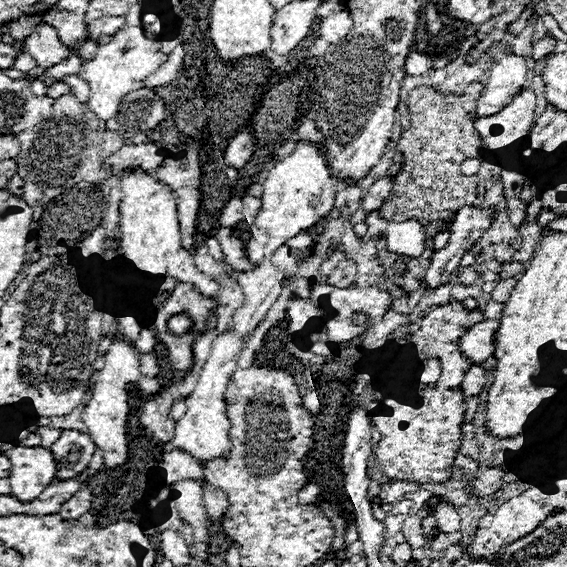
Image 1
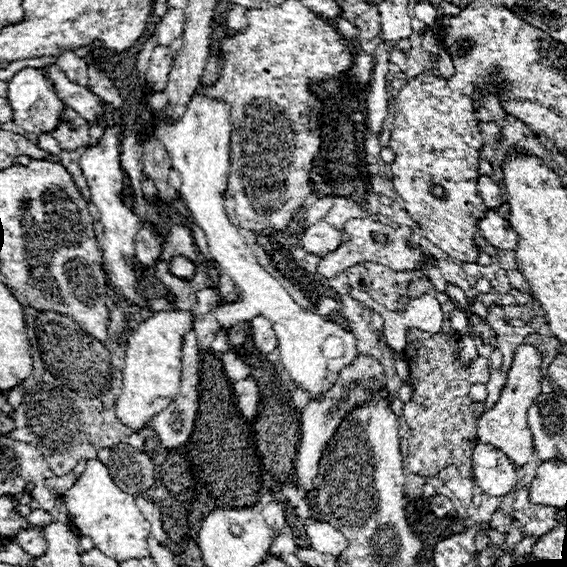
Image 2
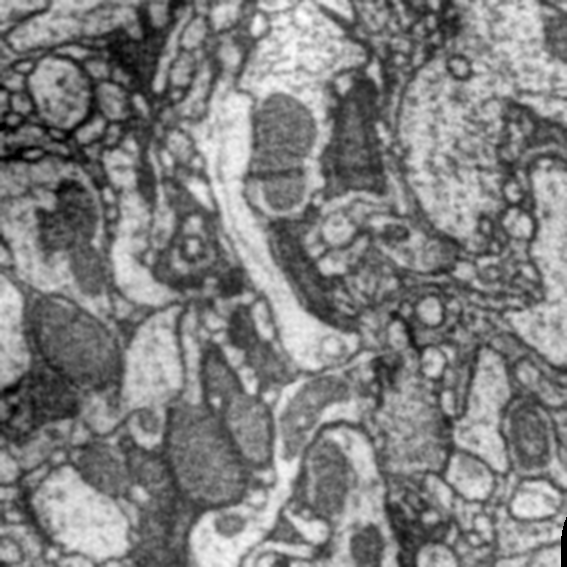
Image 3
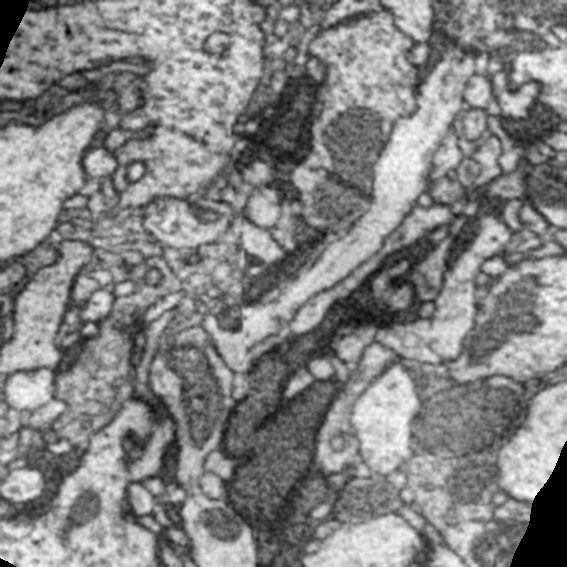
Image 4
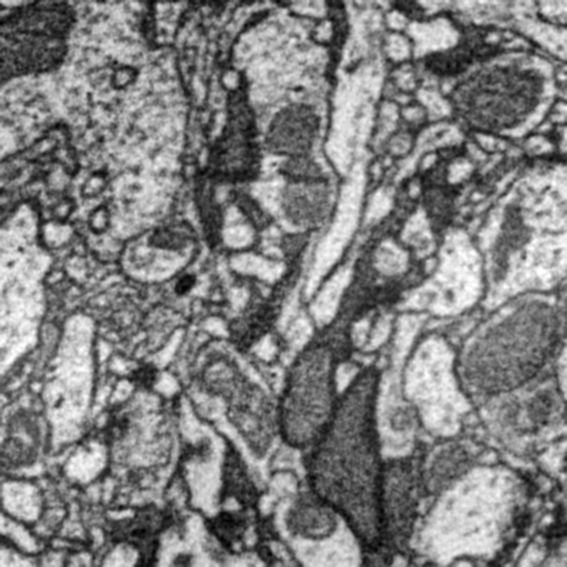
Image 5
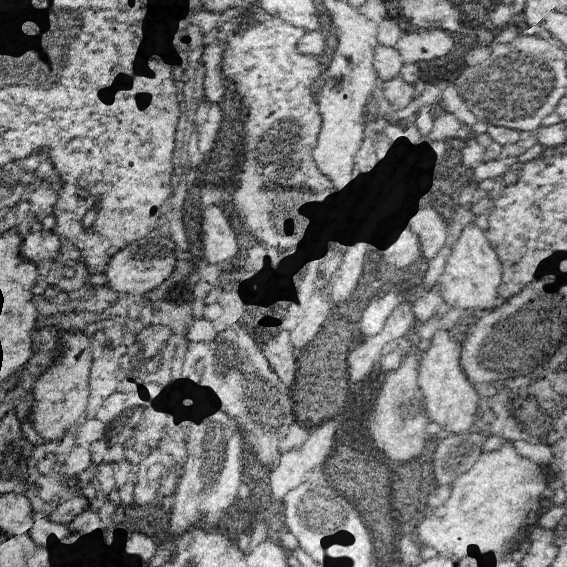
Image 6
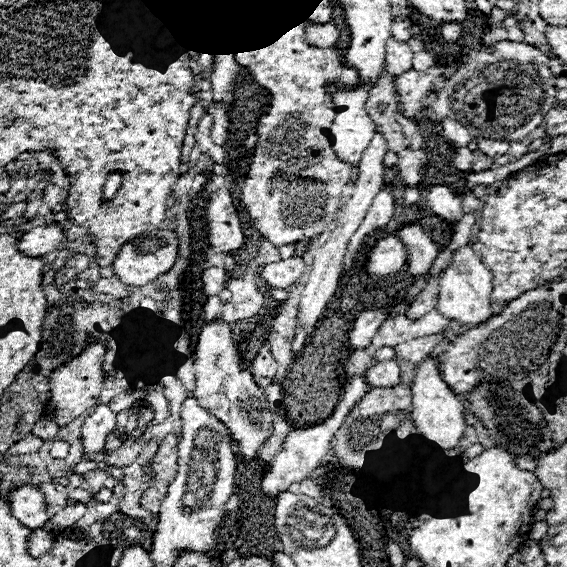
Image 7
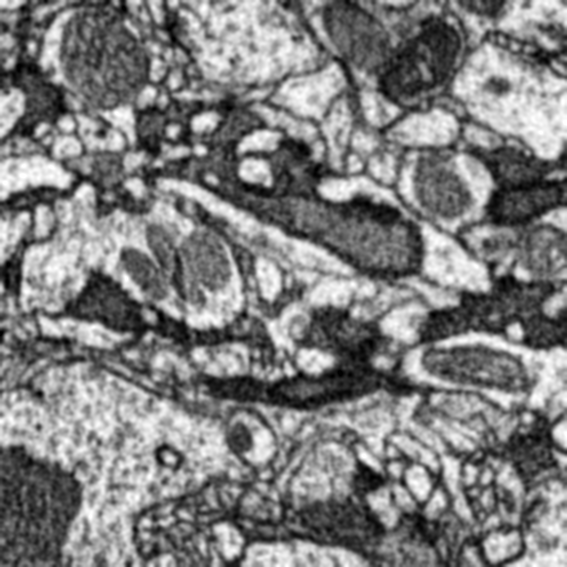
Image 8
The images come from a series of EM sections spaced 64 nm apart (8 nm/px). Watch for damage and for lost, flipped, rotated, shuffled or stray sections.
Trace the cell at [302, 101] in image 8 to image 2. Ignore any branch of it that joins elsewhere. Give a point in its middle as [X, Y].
[101, 169]

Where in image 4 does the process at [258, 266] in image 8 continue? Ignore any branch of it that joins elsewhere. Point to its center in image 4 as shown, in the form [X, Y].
[257, 243]

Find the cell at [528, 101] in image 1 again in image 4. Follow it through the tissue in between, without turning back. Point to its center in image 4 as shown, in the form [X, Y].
[40, 306]

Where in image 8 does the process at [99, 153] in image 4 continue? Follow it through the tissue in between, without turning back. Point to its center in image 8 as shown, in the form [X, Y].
[229, 539]

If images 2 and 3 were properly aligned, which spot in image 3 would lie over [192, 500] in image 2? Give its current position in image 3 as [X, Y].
[178, 497]

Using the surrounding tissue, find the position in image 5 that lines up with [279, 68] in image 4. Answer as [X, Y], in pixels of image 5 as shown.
[201, 97]

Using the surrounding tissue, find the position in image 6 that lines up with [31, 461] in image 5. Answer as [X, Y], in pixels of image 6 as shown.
[20, 471]

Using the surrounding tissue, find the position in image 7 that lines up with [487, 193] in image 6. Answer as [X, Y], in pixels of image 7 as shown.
[476, 203]

